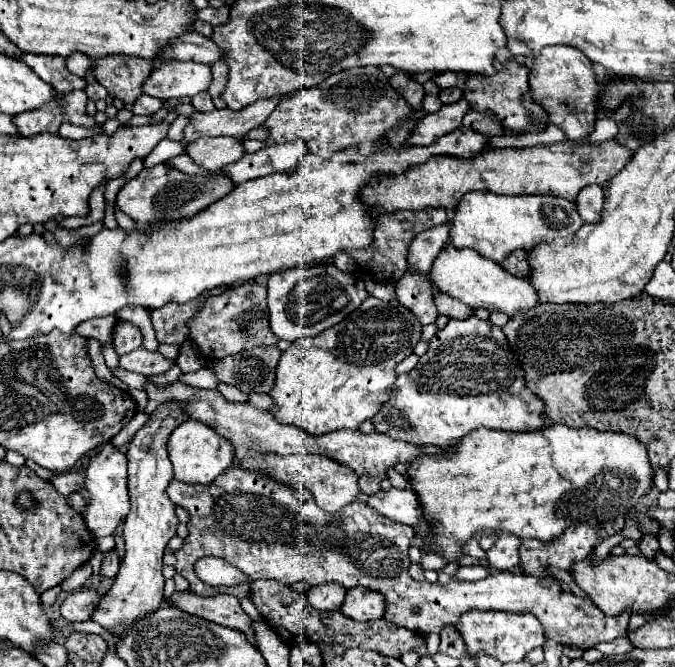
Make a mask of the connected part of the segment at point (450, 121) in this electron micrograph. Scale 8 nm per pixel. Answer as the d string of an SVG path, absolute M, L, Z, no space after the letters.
M461 98L455 104L443 106L439 112L427 114L423 120L417 122L413 134L409 136L409 142L421 144L421 146L437 142L441 136L451 134L461 126L461 120L467 110L469 110L469 104L465 102L465 98Z

